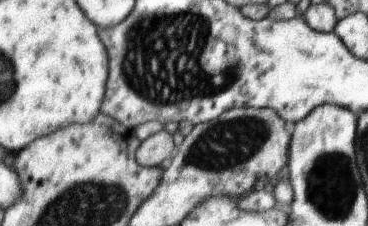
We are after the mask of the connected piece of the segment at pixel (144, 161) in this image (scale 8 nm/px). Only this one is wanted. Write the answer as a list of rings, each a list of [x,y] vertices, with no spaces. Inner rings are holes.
[[[161,130],[142,141],[137,152],[137,160],[144,166],[159,167],[174,154],[175,149],[172,135]]]

